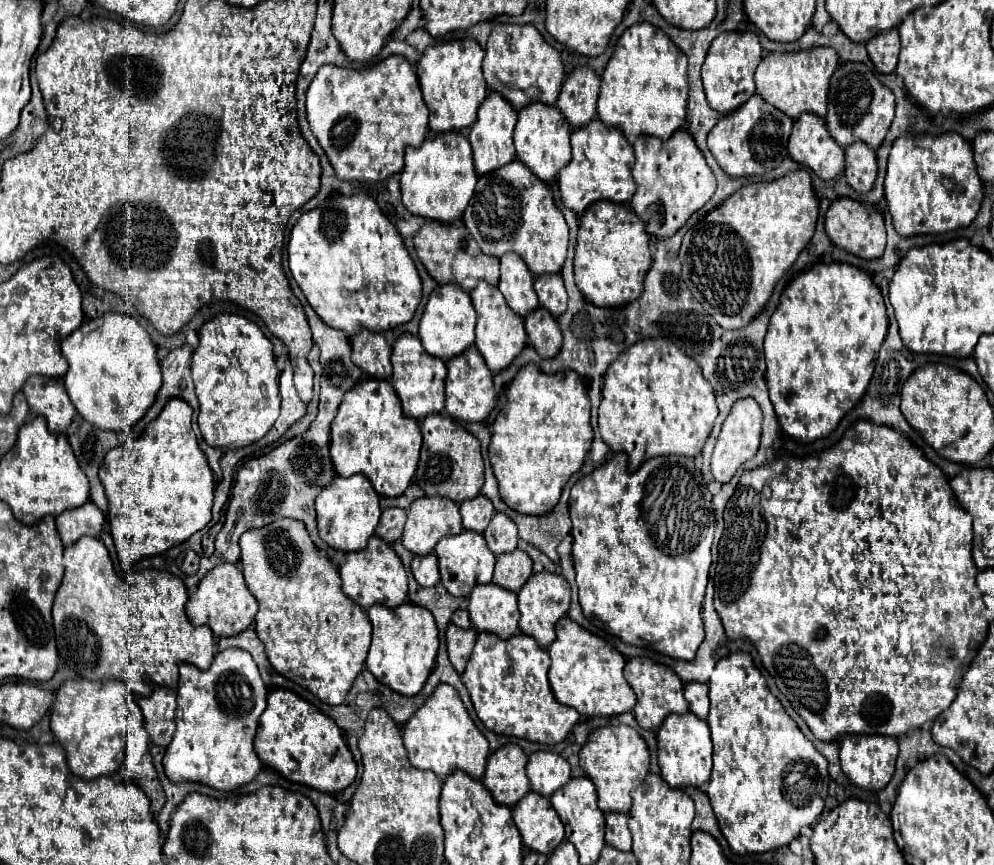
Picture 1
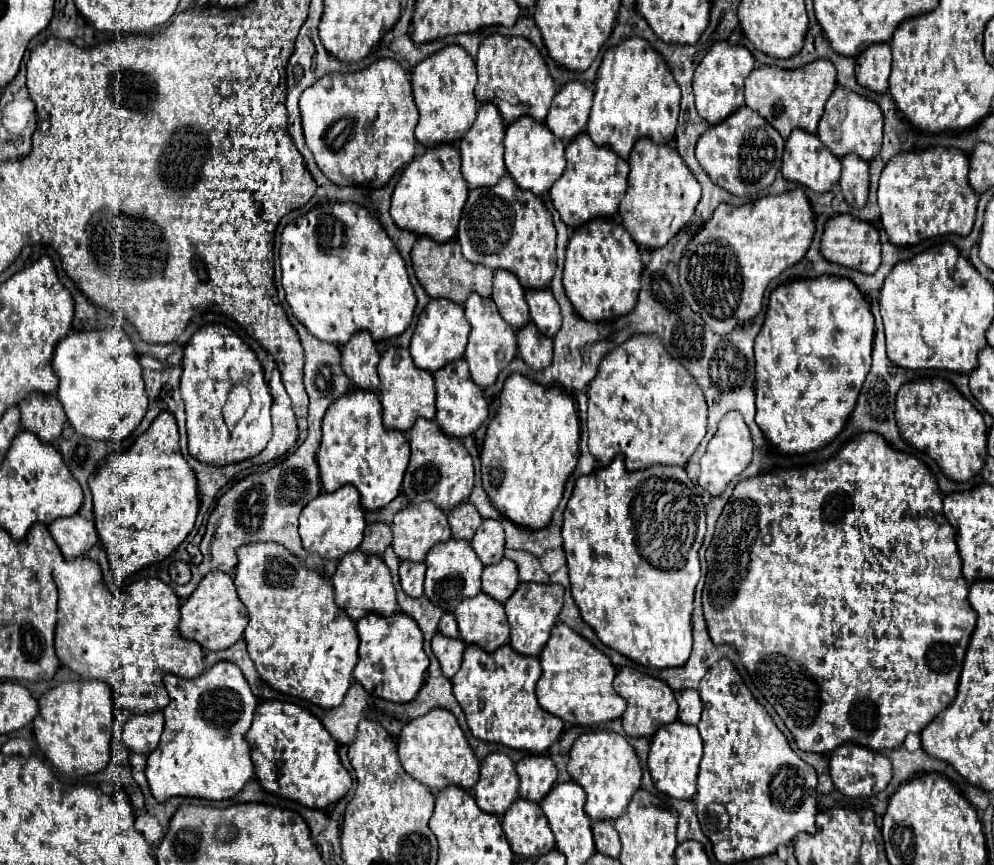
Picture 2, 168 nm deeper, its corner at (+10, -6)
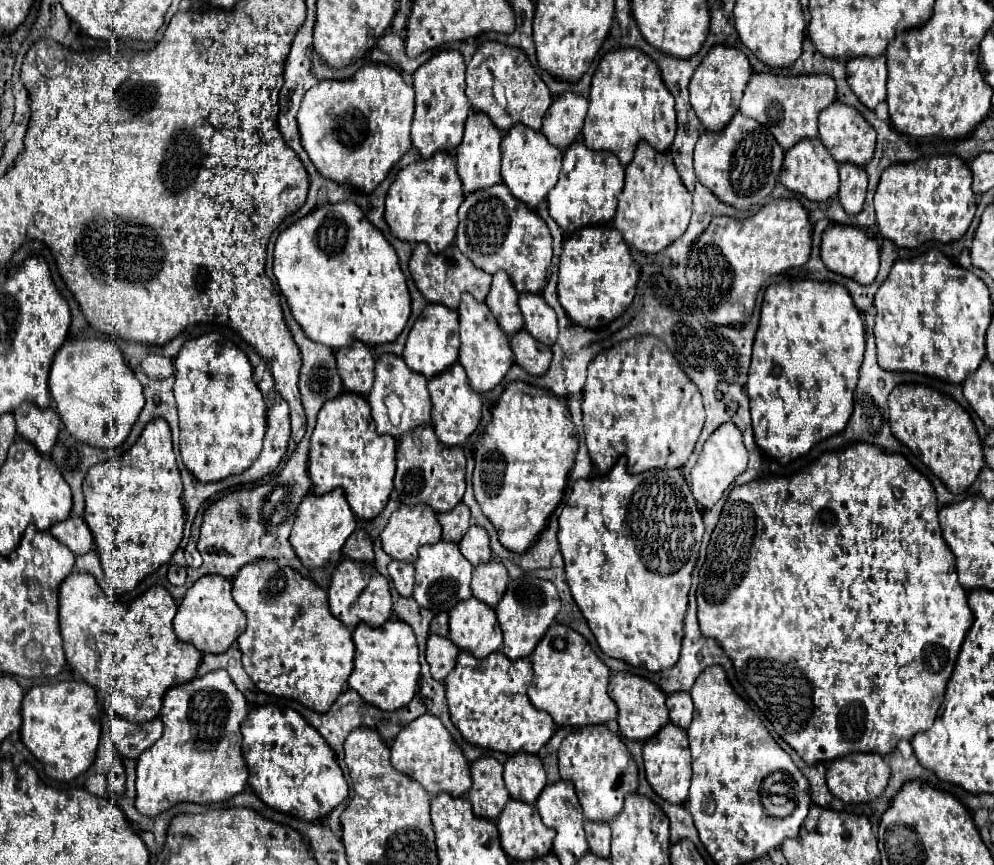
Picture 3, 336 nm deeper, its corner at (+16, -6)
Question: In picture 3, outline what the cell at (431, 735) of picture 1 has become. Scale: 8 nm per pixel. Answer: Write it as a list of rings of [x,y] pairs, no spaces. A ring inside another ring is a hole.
[[[420,716],[412,720],[412,724],[406,724],[404,730],[400,730],[398,736],[394,738],[390,752],[392,752],[392,766],[398,772],[420,782],[422,788],[426,788],[426,792],[430,794],[448,792],[458,798],[464,796],[470,788],[472,782],[470,764],[464,758],[460,746],[450,736],[450,732],[444,728],[444,724],[436,720],[436,716]]]

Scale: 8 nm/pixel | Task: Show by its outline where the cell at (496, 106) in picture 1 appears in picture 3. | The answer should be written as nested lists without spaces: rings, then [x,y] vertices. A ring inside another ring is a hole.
[[[470,112],[466,120],[466,130],[464,130],[464,140],[456,150],[456,162],[458,162],[458,176],[462,180],[464,192],[476,192],[482,188],[490,188],[502,180],[500,176],[500,140],[502,134],[500,130],[484,116],[484,112]]]

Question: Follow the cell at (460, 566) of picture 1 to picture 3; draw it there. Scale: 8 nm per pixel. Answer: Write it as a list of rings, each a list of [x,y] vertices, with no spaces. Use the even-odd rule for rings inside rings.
[[[440,540],[438,544],[430,544],[430,546],[420,548],[420,556],[418,556],[414,566],[416,566],[414,600],[422,608],[428,608],[434,614],[440,614],[440,612],[448,612],[460,600],[468,600],[472,596],[470,580],[472,580],[474,566],[462,556],[456,542]]]

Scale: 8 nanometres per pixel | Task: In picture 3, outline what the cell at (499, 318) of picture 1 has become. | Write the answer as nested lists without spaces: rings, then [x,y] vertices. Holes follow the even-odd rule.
[[[464,292],[464,296],[462,296],[458,316],[460,316],[460,340],[462,340],[460,364],[464,366],[472,388],[480,394],[488,392],[504,378],[504,374],[508,372],[508,368],[514,362],[514,354],[510,350],[510,340],[502,332],[502,328],[496,324],[488,306],[484,302],[474,300],[468,292]]]

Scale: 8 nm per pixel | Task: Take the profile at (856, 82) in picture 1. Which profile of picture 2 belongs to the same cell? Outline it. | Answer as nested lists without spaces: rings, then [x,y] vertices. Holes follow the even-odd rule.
[[[838,86],[830,96],[830,100],[826,102],[826,110],[818,124],[818,138],[838,158],[844,158],[846,154],[856,152],[858,156],[862,156],[862,160],[870,162],[878,156],[882,146],[882,124],[884,124],[882,110],[878,108],[876,102],[862,98],[856,92],[846,90],[844,86]]]

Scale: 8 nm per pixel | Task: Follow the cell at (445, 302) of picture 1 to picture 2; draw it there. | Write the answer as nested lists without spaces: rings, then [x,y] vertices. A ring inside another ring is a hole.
[[[444,298],[430,300],[426,310],[418,318],[418,324],[416,324],[416,330],[412,336],[410,354],[412,354],[414,364],[422,370],[436,372],[438,368],[444,368],[452,360],[462,358],[468,334],[470,334],[470,324],[468,324],[468,320],[464,316],[464,308],[460,304],[452,304],[450,300],[444,300]]]

